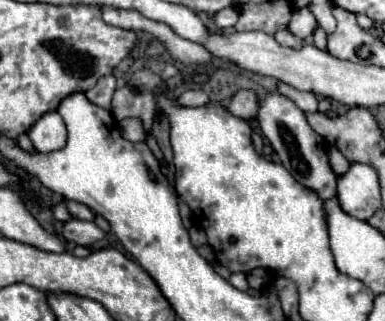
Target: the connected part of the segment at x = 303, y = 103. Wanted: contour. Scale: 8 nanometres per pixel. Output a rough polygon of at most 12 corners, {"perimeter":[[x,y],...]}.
{"perimeter":[[279,82],[281,94],[291,98],[303,112],[317,112],[311,92],[293,90]]}

